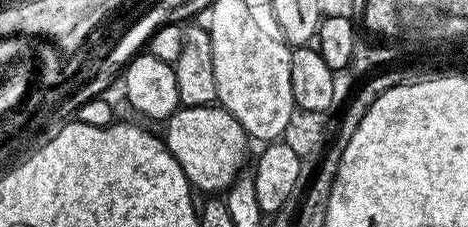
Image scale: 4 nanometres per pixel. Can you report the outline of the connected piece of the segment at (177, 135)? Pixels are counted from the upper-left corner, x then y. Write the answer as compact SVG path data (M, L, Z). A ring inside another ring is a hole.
M188 105L180 107L165 122L166 150L180 163L191 186L202 195L218 195L229 189L238 169L246 161L248 134L232 114L221 105Z

